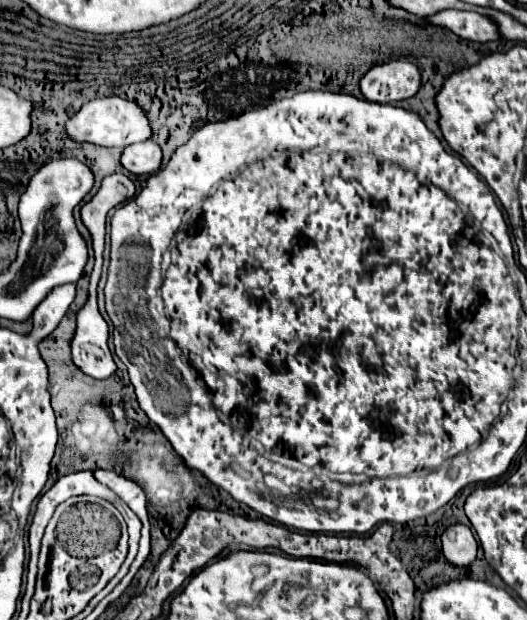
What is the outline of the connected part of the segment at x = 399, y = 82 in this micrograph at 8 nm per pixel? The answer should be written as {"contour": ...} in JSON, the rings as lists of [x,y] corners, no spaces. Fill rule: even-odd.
{"contour":[[[387,61],[371,67],[361,79],[359,87],[367,101],[391,103],[409,99],[421,85],[419,69],[409,61]]]}

